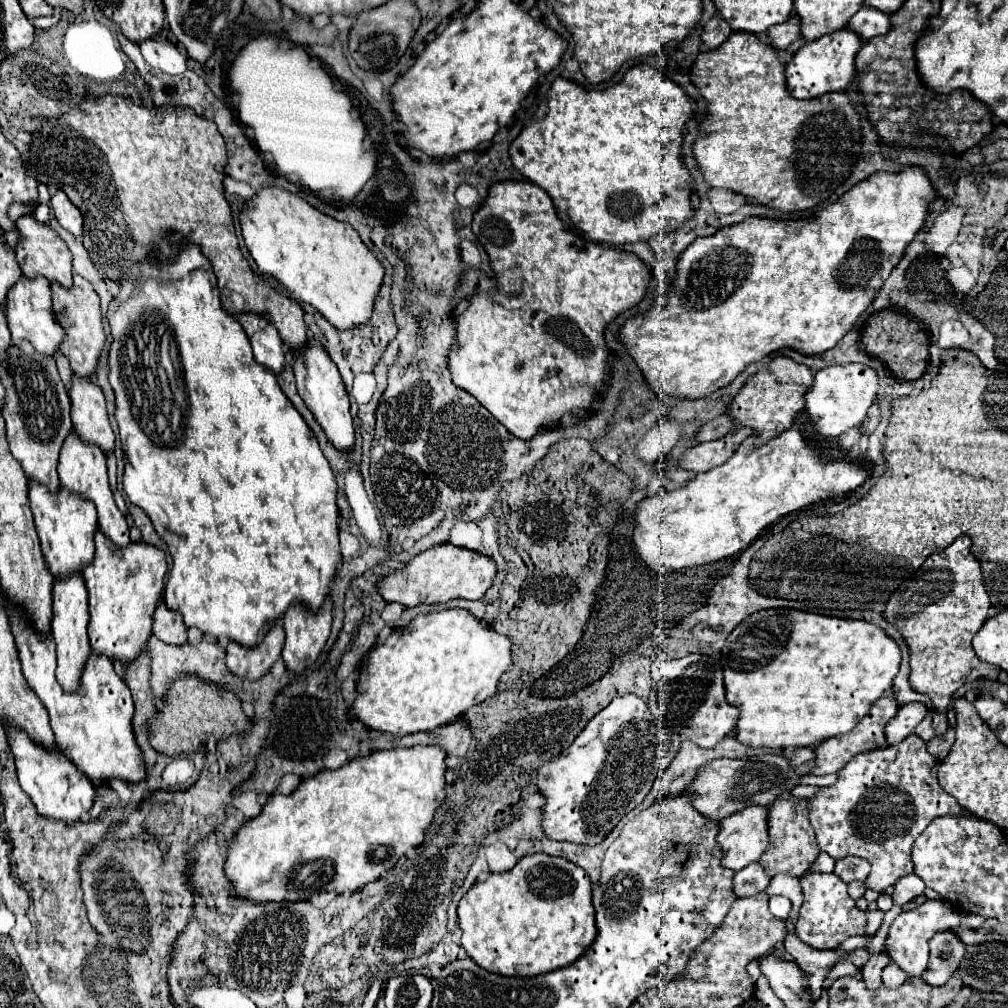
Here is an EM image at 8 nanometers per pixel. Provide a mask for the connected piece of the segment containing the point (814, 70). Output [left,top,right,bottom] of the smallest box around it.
[785,28,863,98]

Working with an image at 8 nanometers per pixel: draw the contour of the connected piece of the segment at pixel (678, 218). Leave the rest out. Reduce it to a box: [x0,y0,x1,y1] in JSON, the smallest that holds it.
[509,64,695,246]

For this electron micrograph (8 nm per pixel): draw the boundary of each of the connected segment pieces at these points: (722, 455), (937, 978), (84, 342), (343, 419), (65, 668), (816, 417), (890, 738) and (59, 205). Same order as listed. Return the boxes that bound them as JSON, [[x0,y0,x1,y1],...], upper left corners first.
[[681,428,753,472],[925,930,965,986],[51,274,105,380],[293,342,355,454],[51,578,91,692],[805,362,879,438],[885,702,929,744],[49,190,81,234]]

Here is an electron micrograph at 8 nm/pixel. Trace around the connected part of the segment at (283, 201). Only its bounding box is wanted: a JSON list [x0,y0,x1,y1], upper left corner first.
[241,188,385,330]

